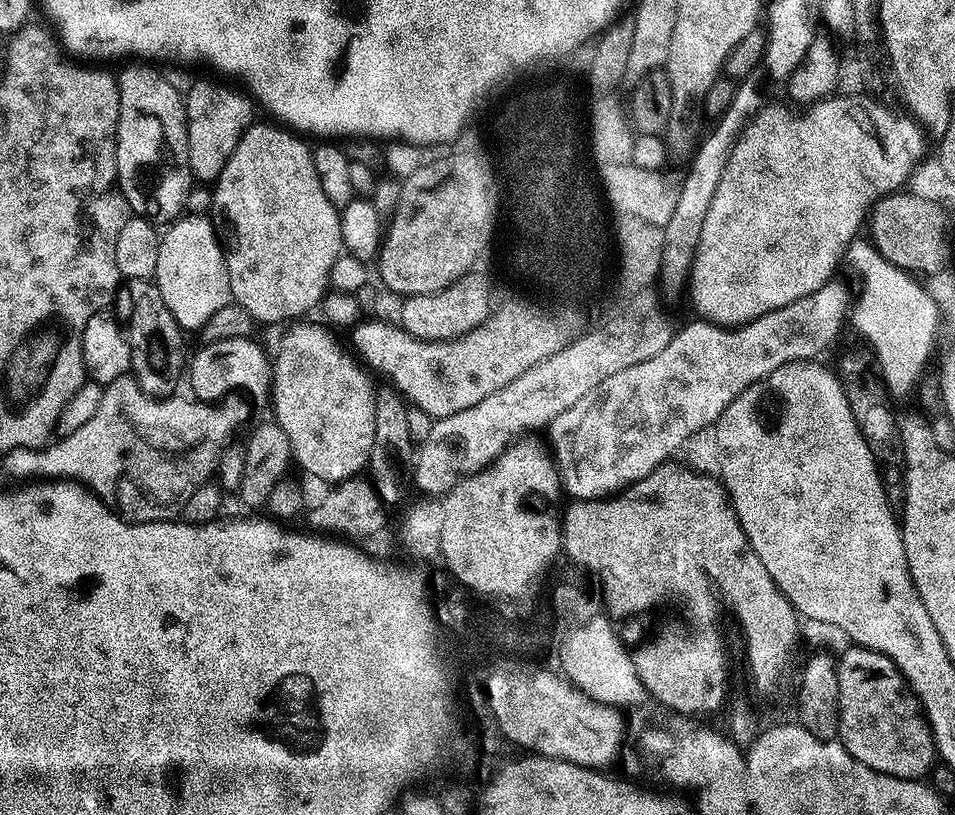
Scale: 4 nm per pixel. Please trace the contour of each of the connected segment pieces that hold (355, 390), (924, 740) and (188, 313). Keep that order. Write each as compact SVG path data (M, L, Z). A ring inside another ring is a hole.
M300 322L292 327L289 327L285 331L285 336L281 342L281 346L276 351L272 365L272 390L270 393L270 402L272 407L274 406L274 420L281 430L291 442L291 448L293 451L293 459L295 463L299 464L312 476L326 480L328 484L337 484L348 479L357 477L367 467L367 462L370 458L373 440L375 438L375 404L376 397L375 391L372 390L368 384L367 376L352 362L342 354L341 350L336 346L335 342L324 332L323 327L316 328L308 324L308 322Z
M848 648L838 660L841 743L856 761L876 772L903 780L925 777L935 765L936 751L931 725L921 713L919 700L892 660L868 648Z
M181 215L163 229L158 246L158 266L155 282L162 294L162 302L176 320L177 329L203 328L222 306L233 303L228 267L224 261L224 250L216 234L215 223L207 215Z

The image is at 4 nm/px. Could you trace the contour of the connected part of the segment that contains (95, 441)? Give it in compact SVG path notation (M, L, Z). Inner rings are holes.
M131 375L110 382L101 392L104 393L101 394L96 409L69 436L64 436L61 440L53 439L47 447L15 448L3 453L5 470L12 476L36 476L32 478L40 482L67 481L81 484L103 504L112 506L116 504L116 483L121 483L122 480L120 460L124 460L124 456L128 456L132 448L168 448L168 456L184 456L184 460L192 456L192 460L196 460L196 468L200 468L200 464L204 464L204 460L212 456L212 448L226 449L233 443L232 435L239 424L247 422L248 408L250 409L249 401L240 394L229 395L219 402L205 402L189 398L187 395L165 395L161 398L159 395L144 391L140 387L139 379Z

